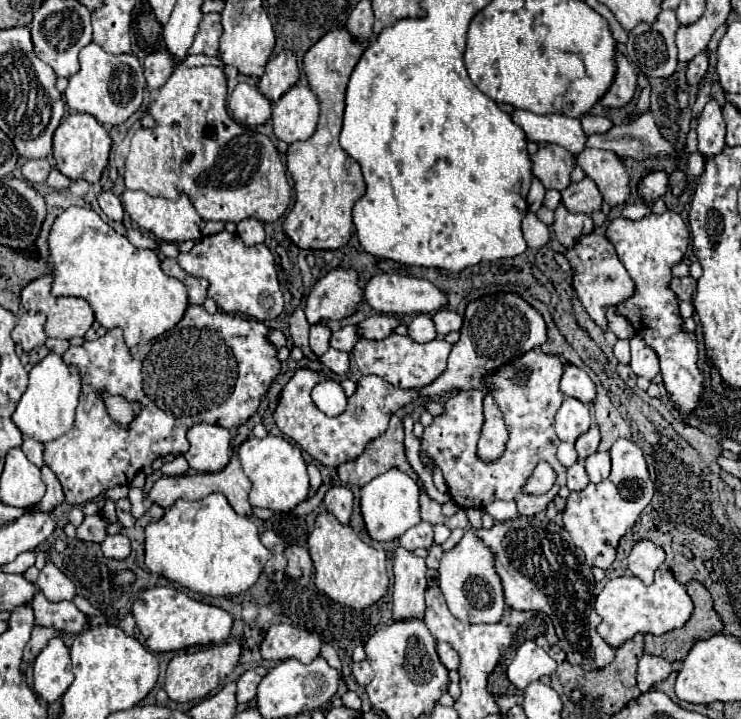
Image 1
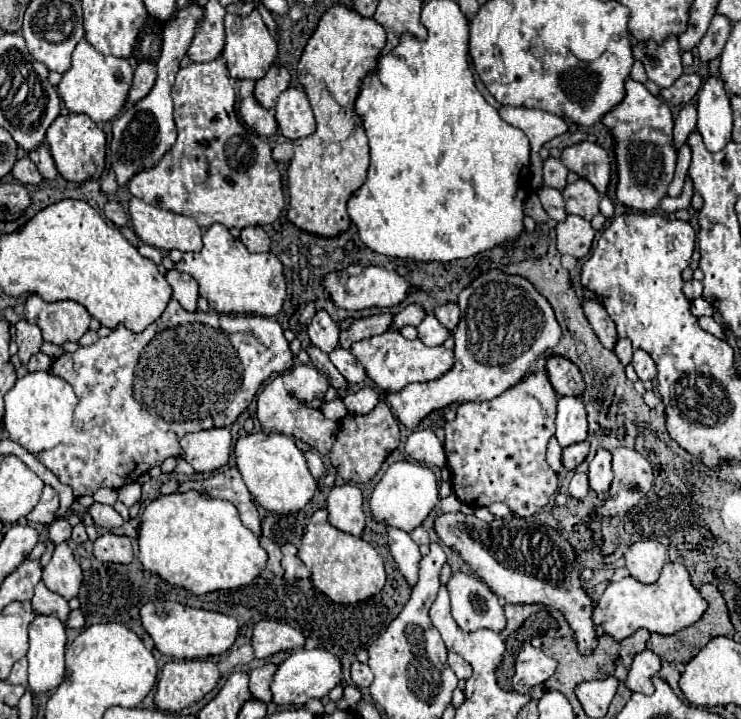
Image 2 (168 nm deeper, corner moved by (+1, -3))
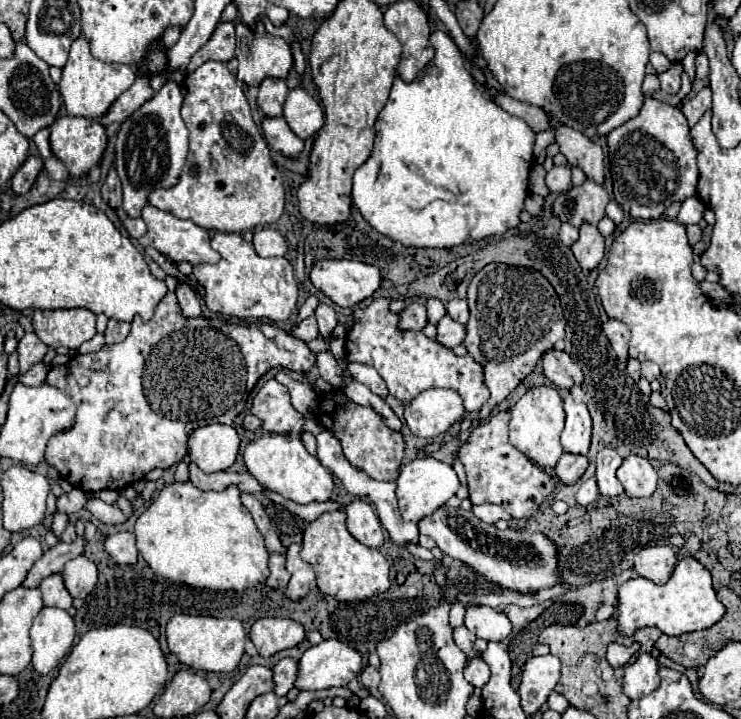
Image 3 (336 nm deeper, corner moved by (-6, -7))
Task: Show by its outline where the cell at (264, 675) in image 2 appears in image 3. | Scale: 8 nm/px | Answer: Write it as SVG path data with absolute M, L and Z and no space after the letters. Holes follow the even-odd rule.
M283 658L273 666L275 672L275 694L277 696L285 696L297 680L297 660L293 658Z

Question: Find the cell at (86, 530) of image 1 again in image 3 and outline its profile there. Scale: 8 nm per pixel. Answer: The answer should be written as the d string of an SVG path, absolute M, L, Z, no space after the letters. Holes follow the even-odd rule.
M77 538L71 544L65 544L65 542L59 540L57 546L43 552L41 560L35 562L35 566L29 570L27 580L23 584L29 586L29 588L39 586L43 578L47 578L47 576L51 576L55 572L61 572L65 568L65 562L69 562L71 558L77 558L79 554L83 554L83 546L85 546L83 538Z

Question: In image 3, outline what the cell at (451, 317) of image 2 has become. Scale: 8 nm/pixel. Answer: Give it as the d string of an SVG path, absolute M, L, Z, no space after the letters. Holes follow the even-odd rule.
M459 298L449 300L449 302L445 304L445 308L447 308L447 314L449 314L453 320L457 320L457 322L461 322L461 324L467 324L467 320L469 320L467 300L459 300Z

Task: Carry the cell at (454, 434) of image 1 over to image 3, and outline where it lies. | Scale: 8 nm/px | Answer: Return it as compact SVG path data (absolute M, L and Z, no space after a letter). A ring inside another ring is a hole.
M509 410L479 424L463 444L459 460L467 472L469 500L473 504L497 504L505 508L511 518L531 518L537 514L541 502L553 492L553 478L509 444L507 422Z

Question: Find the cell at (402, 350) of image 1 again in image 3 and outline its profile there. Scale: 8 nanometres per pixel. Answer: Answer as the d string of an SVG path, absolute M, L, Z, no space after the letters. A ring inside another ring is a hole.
M375 298L367 308L357 308L353 312L355 324L347 332L345 340L347 360L373 366L385 380L389 394L399 398L403 404L415 400L423 390L451 388L461 394L467 412L479 412L489 400L489 388L485 388L481 364L477 364L469 354L463 358L453 354L453 350L435 344L423 332L401 330L399 312L391 312L389 304L389 298Z

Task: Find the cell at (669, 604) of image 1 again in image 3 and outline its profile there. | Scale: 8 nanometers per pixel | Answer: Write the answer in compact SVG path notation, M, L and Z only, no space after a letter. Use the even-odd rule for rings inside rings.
M685 556L677 562L675 572L663 586L657 586L641 576L621 584L615 618L619 622L619 632L625 636L633 636L635 630L645 626L657 626L667 636L681 636L685 632L711 628L723 618L723 614L725 606L719 602L717 592L711 586L709 570L693 556Z

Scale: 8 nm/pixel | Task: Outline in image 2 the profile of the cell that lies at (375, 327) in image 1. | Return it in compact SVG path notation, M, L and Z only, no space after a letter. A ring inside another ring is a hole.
M406 306L400 314L394 316L394 320L392 320L388 330L392 332L392 330L400 330L404 326L418 326L424 316L426 316L426 312L420 306Z

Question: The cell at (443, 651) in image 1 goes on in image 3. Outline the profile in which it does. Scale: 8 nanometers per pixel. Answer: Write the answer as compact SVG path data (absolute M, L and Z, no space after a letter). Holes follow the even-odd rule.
M481 658L469 660L469 664L465 668L465 680L467 682L471 682L473 686L479 686L481 688L481 686L485 686L489 682L489 676L491 676L489 666Z

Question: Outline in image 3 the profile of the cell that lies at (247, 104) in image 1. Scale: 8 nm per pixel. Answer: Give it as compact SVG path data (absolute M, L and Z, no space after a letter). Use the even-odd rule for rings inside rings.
M265 118L263 134L269 148L283 156L297 158L303 150L303 140L289 128L289 124L283 118Z

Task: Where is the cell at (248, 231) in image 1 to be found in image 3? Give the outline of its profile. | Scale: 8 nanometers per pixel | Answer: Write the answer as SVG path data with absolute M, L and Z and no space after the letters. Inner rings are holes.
M263 228L253 232L253 246L259 256L285 256L287 244L285 238L271 228Z

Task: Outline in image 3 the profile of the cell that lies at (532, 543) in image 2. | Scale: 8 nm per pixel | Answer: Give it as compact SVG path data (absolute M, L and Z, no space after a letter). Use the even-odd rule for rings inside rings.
M441 506L437 508L437 512L433 512L433 516L425 516L425 520L419 520L417 526L421 534L427 534L435 540L441 552L471 566L493 584L529 594L561 582L561 572L557 568L557 548L543 534L519 528L499 530L495 524L485 524L475 518L473 512L447 506Z

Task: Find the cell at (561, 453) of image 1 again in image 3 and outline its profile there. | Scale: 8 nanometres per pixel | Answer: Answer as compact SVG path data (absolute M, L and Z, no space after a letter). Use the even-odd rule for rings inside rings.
M533 386L511 408L509 442L519 452L529 456L533 464L541 468L553 468L563 454L563 448L559 444L559 434L563 430L563 424L565 424L565 410L563 410L563 400L559 396L559 390L553 386Z

